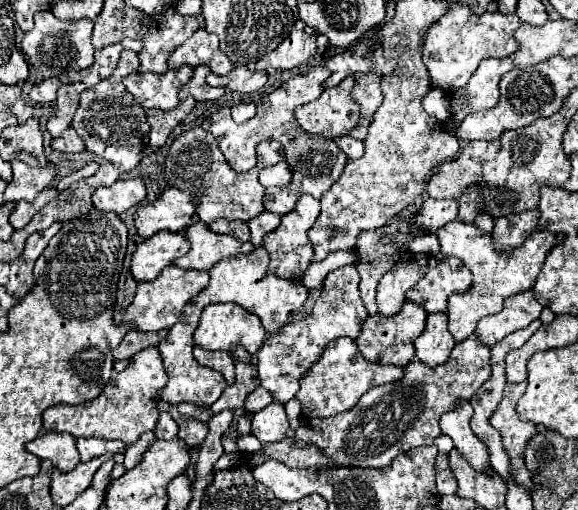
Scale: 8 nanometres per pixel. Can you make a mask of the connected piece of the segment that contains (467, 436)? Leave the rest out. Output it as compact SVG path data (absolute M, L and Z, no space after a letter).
M459 401L459 407L441 415L441 431L453 439L455 449L461 451L461 455L475 467L485 471L489 465L489 451L487 447L475 437L475 433L469 427L469 421L473 417L473 409L469 401Z

